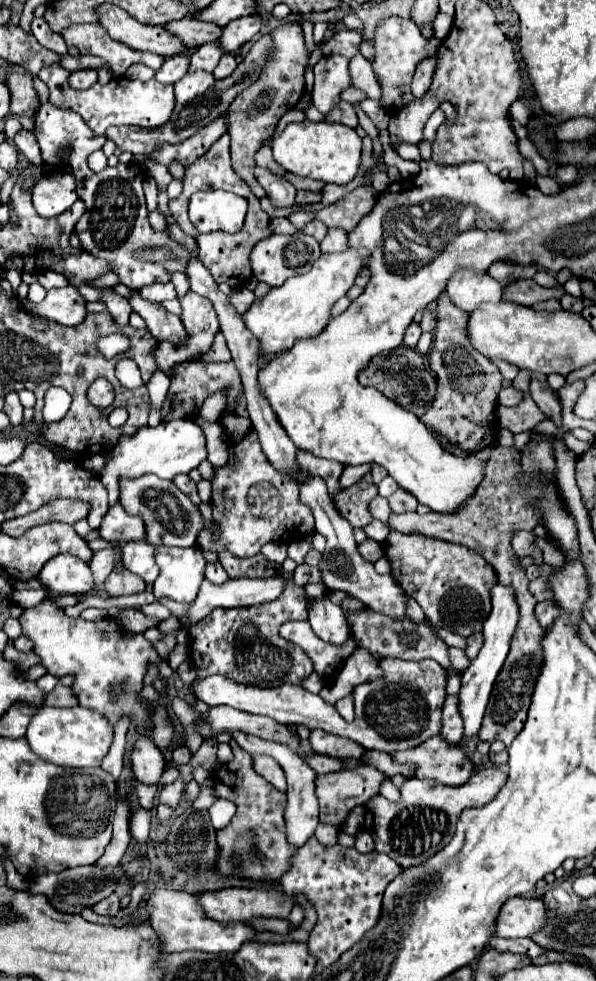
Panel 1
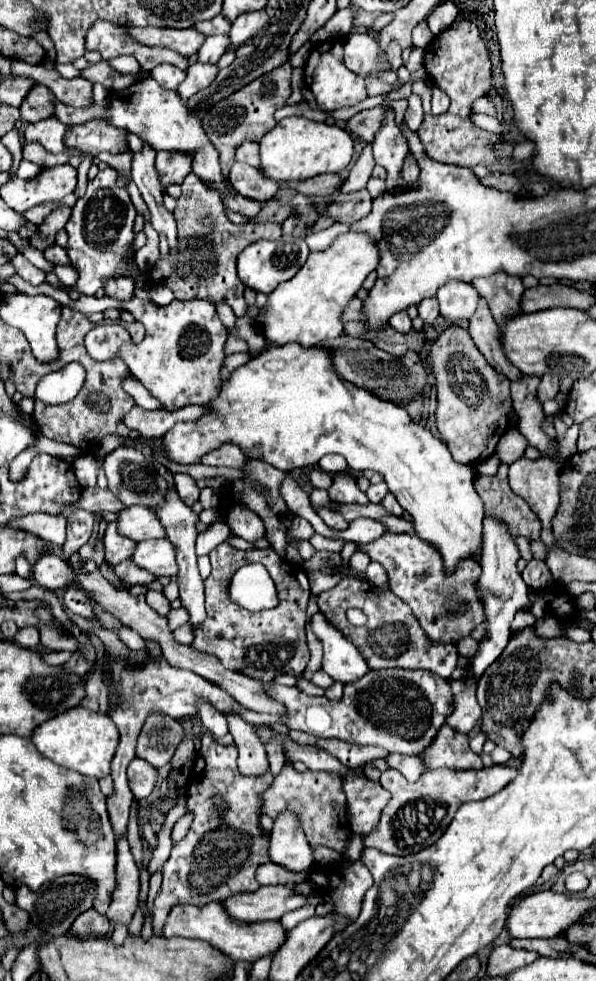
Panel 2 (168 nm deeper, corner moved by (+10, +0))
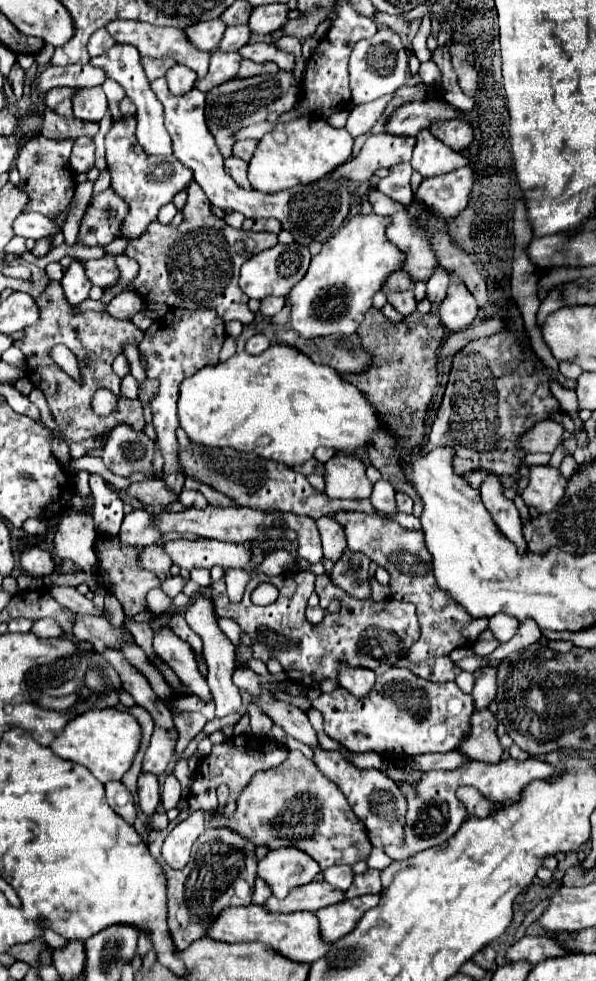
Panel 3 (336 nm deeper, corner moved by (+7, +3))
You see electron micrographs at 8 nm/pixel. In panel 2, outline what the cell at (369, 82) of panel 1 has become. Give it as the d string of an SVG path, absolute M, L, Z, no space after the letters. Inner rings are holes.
M394 109L386 111L386 121L382 121L382 129L378 129L378 133L374 135L372 147L376 163L388 171L388 191L400 191L404 187L400 169L404 159L408 157L408 143L394 121Z

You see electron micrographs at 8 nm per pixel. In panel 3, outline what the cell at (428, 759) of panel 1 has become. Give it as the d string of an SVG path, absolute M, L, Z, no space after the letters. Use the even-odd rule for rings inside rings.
M489 708L473 714L471 732L459 750L479 762L499 762L503 758L503 748L497 736L497 718Z

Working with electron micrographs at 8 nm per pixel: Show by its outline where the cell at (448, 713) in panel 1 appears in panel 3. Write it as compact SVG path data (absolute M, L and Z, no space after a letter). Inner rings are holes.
M489 666L483 670L475 672L475 688L473 688L473 698L475 698L475 708L485 708L495 700L497 694L497 668Z

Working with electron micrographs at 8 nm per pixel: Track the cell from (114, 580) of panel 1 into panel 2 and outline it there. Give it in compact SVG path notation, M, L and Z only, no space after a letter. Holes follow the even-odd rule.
M130 559L122 561L120 565L116 565L116 567L114 567L114 573L116 573L118 579L122 579L128 587L130 587L130 585L146 585L146 583L150 583L150 581L156 579L152 573L146 573L144 569L136 567Z

